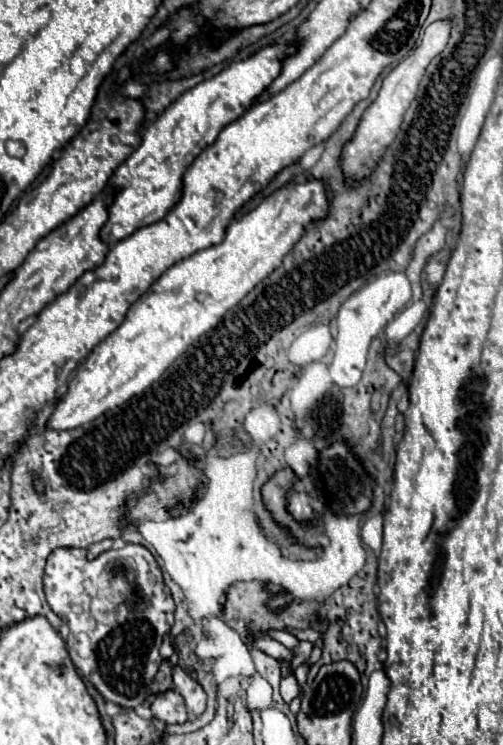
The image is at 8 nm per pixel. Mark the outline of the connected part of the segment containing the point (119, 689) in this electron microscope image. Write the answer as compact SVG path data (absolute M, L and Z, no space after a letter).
M126 543L120 549L108 549L94 559L86 557L86 549L58 547L48 555L44 569L44 591L52 611L70 627L66 649L72 663L84 669L84 677L98 689L98 693L120 707L138 707L150 695L150 685L160 669L162 657L158 647L162 635L174 623L174 601L162 581L162 571L144 545Z

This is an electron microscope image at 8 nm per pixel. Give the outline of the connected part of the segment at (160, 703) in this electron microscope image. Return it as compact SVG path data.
M164 691L158 693L158 697L152 703L152 713L156 719L164 723L184 723L188 719L188 709L184 705L184 699L176 691Z

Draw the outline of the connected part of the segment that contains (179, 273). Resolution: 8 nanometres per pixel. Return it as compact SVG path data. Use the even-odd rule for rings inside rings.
M310 179L298 185L286 185L266 197L254 211L230 223L220 245L196 251L166 269L150 285L150 291L130 305L118 329L90 351L84 365L78 367L76 377L68 383L66 393L56 403L46 427L76 429L128 399L142 395L200 335L214 329L226 311L238 305L282 263L284 255L304 235L312 219L322 219L324 215L326 197L322 181ZM200 293L208 297L198 301Z

